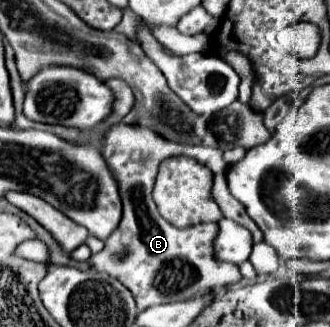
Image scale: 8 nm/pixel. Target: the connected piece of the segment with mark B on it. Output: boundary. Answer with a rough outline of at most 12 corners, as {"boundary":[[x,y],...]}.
{"boundary":[[118,123],[100,153],[124,215],[92,269],[138,311],[242,279],[216,259],[218,223],[176,229],[152,201],[158,165],[224,151]]}

